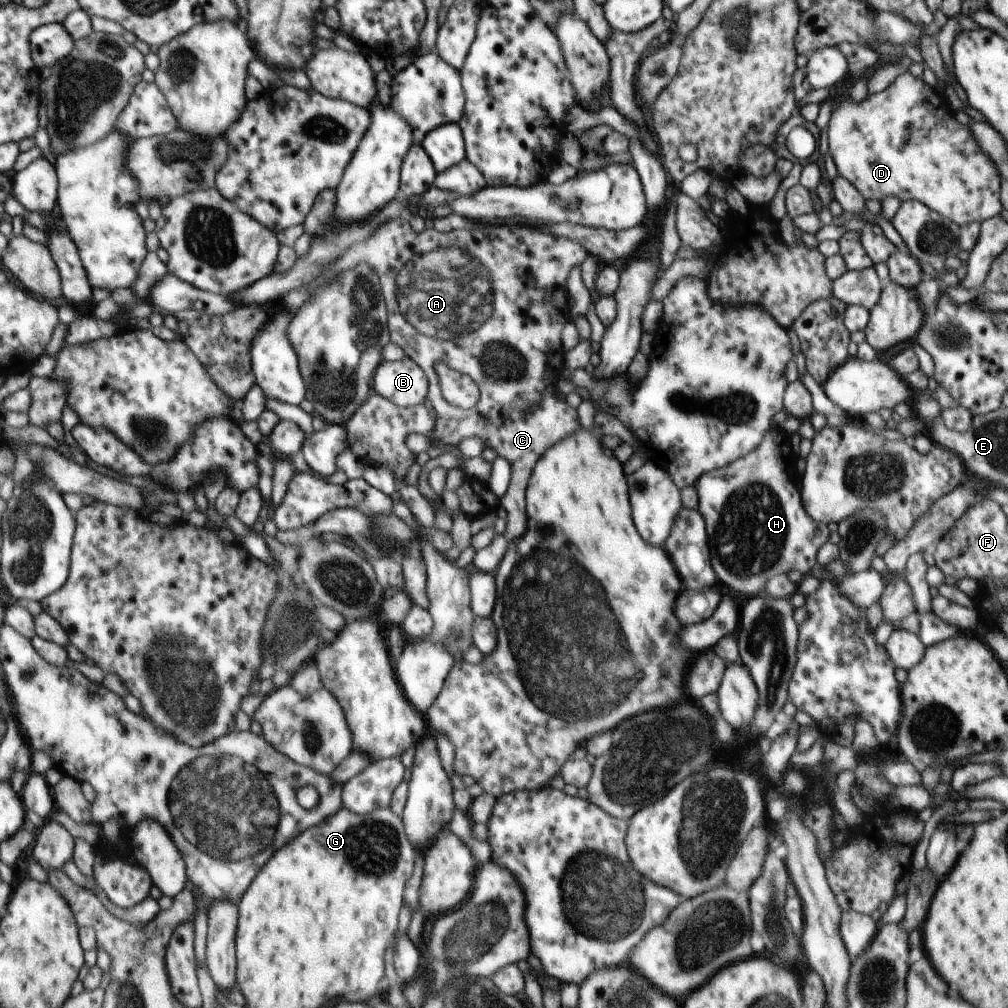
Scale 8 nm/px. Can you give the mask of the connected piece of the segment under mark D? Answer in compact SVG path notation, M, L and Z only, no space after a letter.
M907 71L898 76L884 92L869 94L856 104L849 93L833 94L832 116L828 124L828 147L838 175L850 182L865 199L880 202L887 196L900 201L913 199L929 207L956 225L982 223L1003 210L1000 198L998 170L980 149L973 138L971 128L955 120L954 111L944 95L938 94L923 80Z

